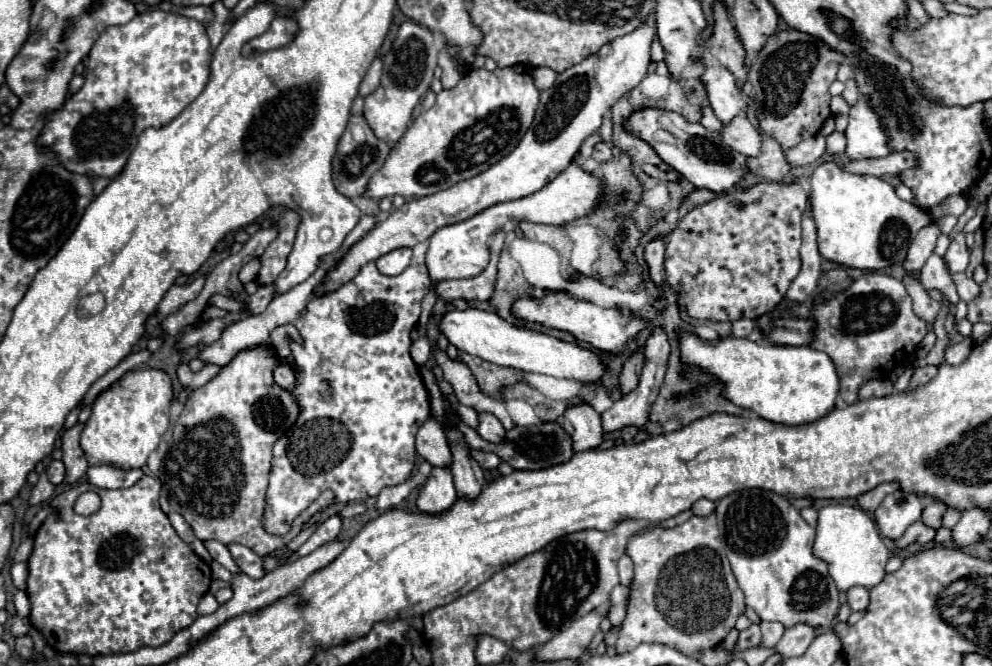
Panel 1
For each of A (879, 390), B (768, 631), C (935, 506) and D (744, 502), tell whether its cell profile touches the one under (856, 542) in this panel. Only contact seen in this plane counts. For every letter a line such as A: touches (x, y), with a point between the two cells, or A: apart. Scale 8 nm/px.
A: apart
B: apart
C: apart
D: touches (826, 562)

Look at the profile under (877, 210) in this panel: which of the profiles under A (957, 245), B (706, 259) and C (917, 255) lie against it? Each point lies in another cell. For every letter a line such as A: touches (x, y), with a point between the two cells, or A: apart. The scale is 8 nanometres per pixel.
A: apart
B: touches (807, 197)
C: touches (912, 240)

